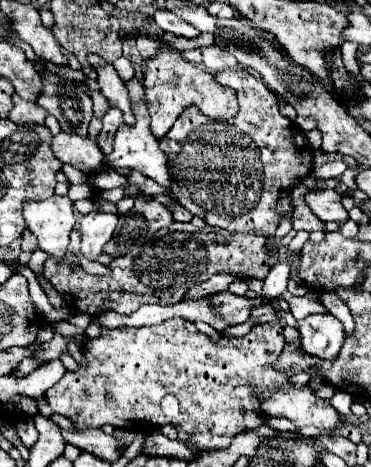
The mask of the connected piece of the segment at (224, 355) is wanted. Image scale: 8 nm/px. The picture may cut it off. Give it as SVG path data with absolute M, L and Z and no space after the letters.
M179 317L167 319L155 327L103 329L101 337L89 339L87 349L83 349L87 367L79 367L77 373L67 371L51 389L47 389L45 399L53 413L69 417L77 429L101 427L105 423L111 423L117 429L127 429L127 421L133 421L133 427L143 423L151 427L165 425L165 415L159 407L159 401L165 393L173 393L181 403L181 413L177 419L167 419L167 423L173 423L179 429L179 439L193 441L195 447L203 451L227 449L231 439L245 431L245 411L269 417L285 417L297 427L313 425L317 429L335 431L339 427L339 415L329 405L329 401L319 399L307 385L293 385L289 375L273 371L273 359L281 355L281 347L285 347L285 339L283 327L277 321L253 325L245 337L221 337L219 341L211 341L211 337L197 331L191 321Z

